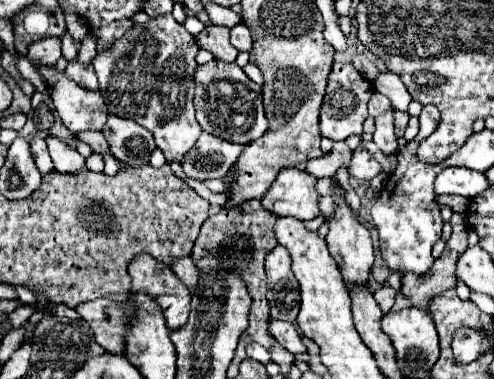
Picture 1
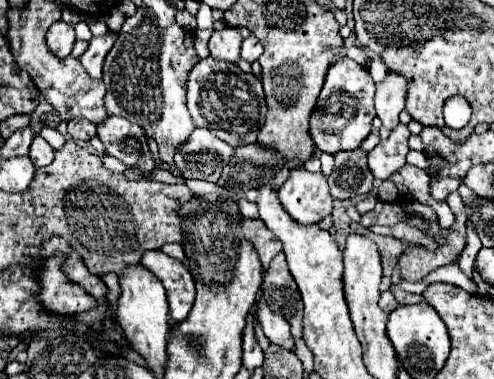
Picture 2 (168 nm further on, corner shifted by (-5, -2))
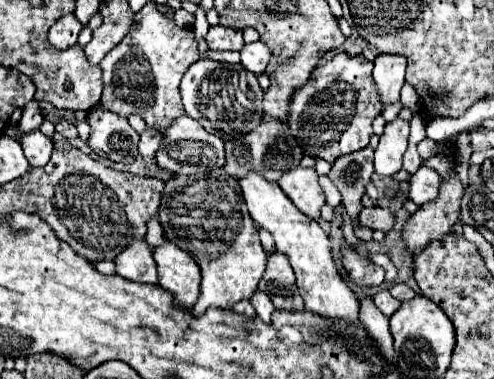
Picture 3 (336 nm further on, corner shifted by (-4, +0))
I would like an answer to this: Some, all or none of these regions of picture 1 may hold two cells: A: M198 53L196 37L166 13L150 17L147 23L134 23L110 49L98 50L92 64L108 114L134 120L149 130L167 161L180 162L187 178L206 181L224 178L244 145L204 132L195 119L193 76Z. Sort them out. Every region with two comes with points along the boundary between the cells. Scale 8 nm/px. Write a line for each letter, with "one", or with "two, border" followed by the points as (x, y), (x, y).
A: two, border (203, 130), (196, 138), (192, 147), (183, 155), (180, 160), (181, 162)

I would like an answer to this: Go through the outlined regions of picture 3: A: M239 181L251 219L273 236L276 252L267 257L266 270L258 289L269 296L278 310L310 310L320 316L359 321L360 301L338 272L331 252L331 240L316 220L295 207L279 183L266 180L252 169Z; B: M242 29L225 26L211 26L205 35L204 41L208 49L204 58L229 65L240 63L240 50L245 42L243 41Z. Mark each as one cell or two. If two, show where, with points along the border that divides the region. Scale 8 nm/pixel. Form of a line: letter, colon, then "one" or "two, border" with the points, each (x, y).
A: two, border (276, 251), (280, 251), (285, 256), (293, 270), (295, 283), (303, 300), (304, 308)
B: two, border (210, 49), (225, 50), (239, 51)

